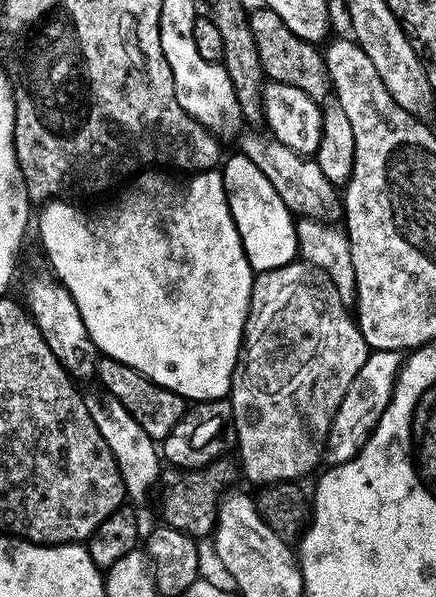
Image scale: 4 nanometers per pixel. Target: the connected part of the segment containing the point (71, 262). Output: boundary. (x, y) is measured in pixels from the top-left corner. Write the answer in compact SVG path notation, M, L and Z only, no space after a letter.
M217 168L207 169L205 173L195 173L189 179L190 182L187 185L177 185L172 178L166 173L150 173L154 171L142 171L133 178L134 181L134 193L126 193L106 214L102 217L102 229L90 229L90 221L85 217L84 214L80 213L74 206L69 205L69 200L66 199L55 199L49 202L48 209L52 212L58 213L58 237L46 237L42 241L42 249L46 252L46 257L50 260L50 265L54 270L52 270L53 276L57 280L61 281L63 287L70 292L72 299L76 299L76 307L80 307L80 319L84 319L84 327L88 327L88 335L92 339L92 343L98 348L99 354L104 357L111 357L116 359L120 363L124 363L128 367L132 367L138 373L143 373L149 381L154 381L160 387L165 389L171 389L173 393L179 393L180 396L185 397L187 402L197 403L199 401L217 401L219 399L225 398L230 392L230 379L234 376L234 365L238 362L238 351L242 348L242 334L243 329L246 325L246 317L249 315L250 309L250 292L253 289L253 281L255 277L255 272L251 269L248 259L244 255L242 250L242 240L240 235L236 231L236 223L232 219L230 214L230 204L226 198L227 192L222 182L221 172Z

